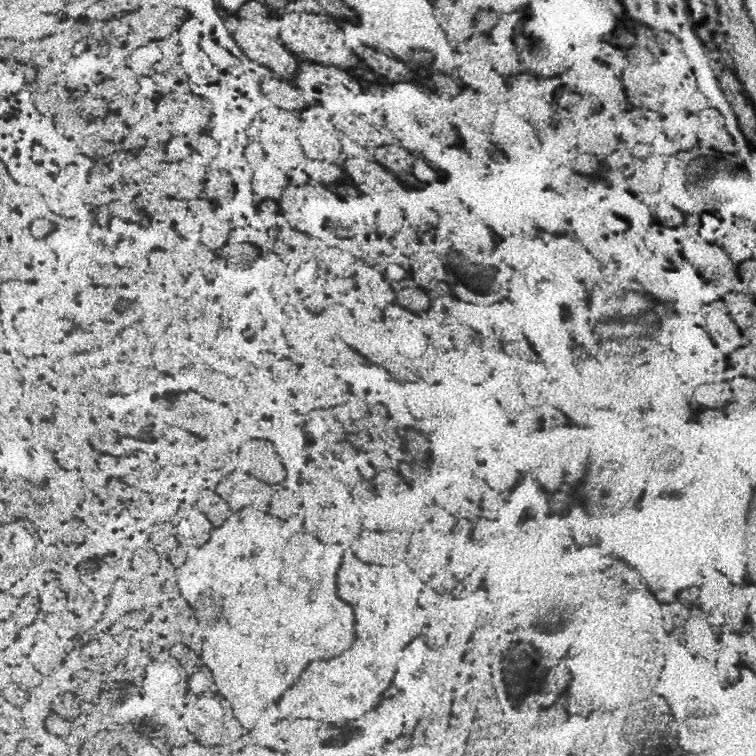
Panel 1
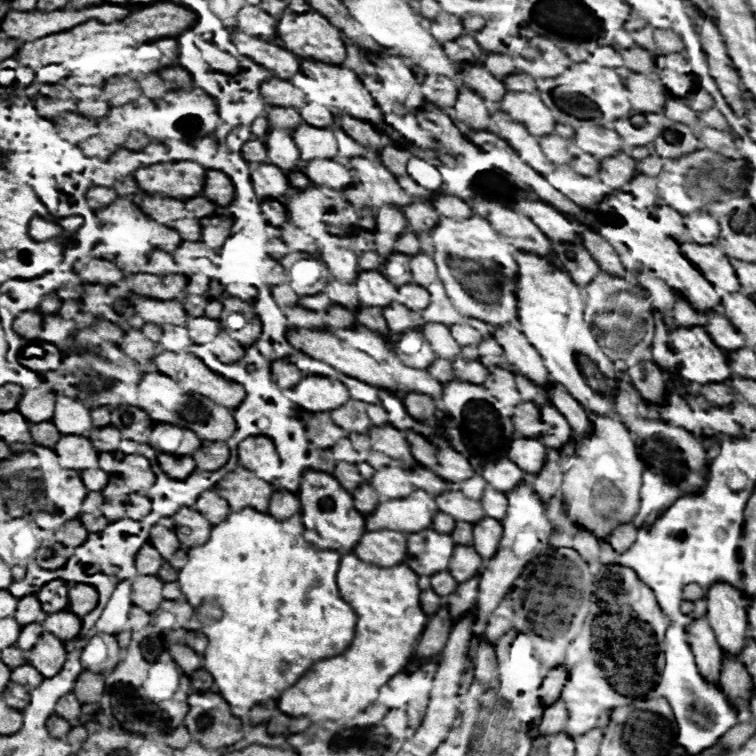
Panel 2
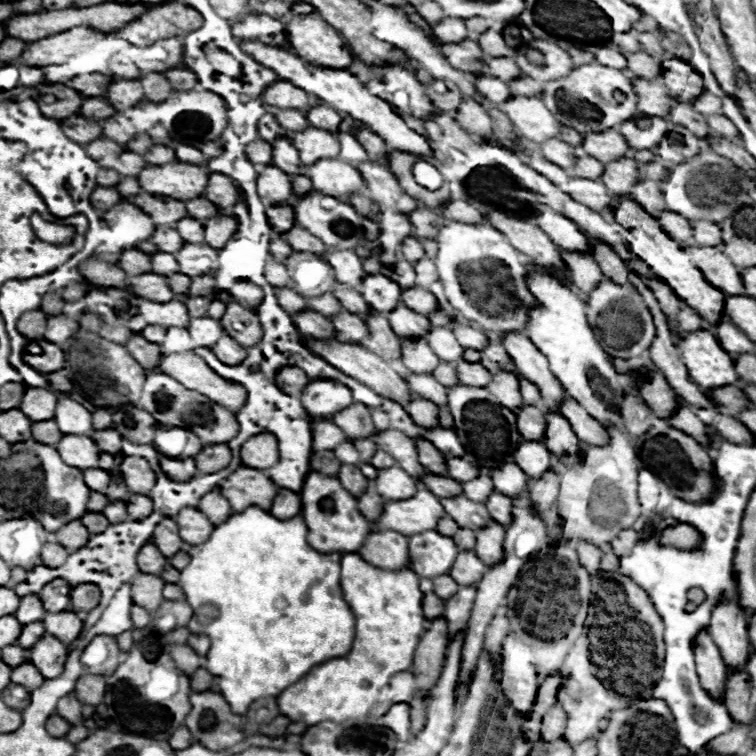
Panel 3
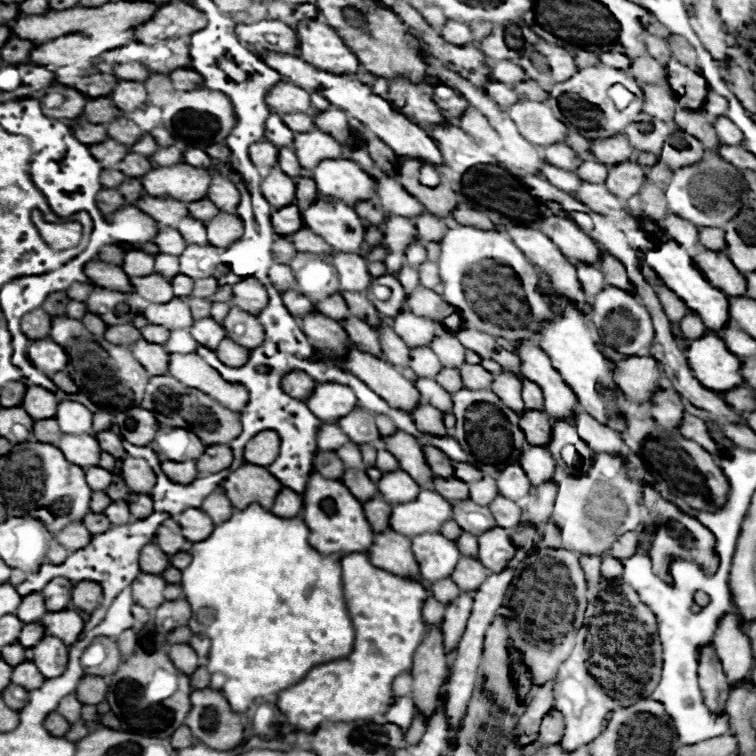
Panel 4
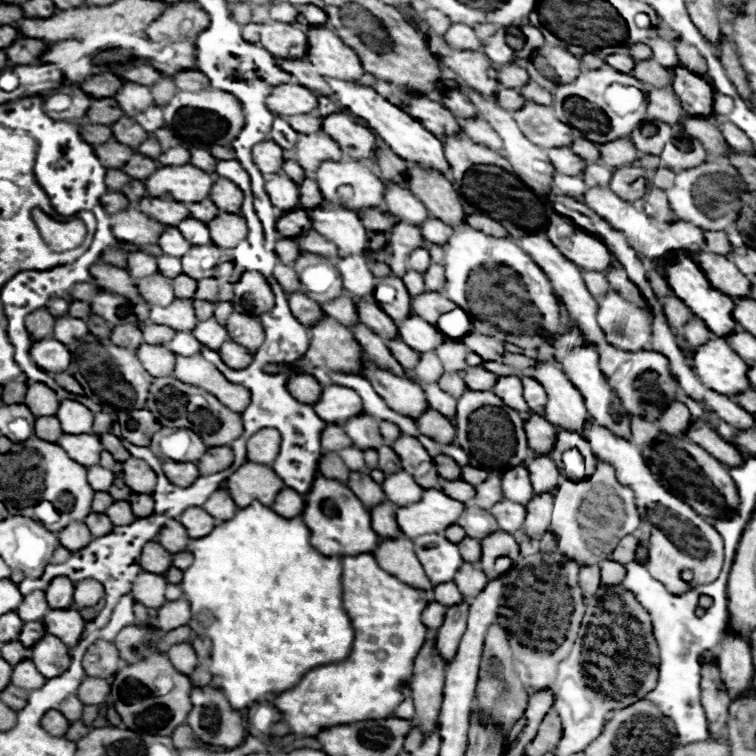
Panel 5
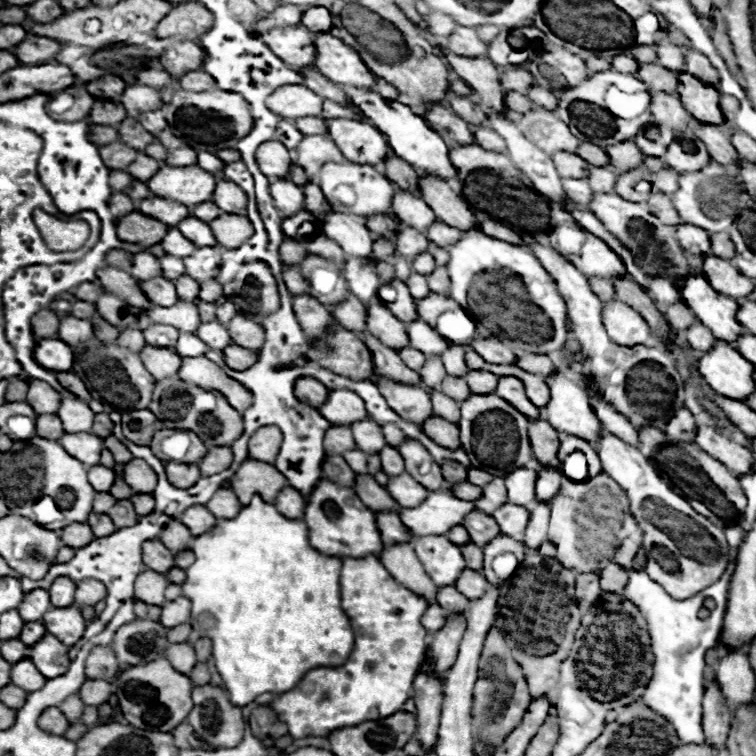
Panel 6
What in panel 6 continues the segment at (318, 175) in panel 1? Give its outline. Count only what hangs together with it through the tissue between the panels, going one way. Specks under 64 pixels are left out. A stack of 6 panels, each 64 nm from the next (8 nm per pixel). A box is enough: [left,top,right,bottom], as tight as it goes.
[318,162,394,218]

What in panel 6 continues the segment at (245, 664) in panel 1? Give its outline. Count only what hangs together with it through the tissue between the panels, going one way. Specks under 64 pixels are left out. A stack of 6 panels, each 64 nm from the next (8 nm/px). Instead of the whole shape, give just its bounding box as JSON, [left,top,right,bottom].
[182,496,354,708]

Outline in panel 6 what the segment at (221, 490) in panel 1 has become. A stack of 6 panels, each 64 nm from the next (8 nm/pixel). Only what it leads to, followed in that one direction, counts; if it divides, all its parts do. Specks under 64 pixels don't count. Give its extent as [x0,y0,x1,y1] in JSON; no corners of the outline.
[228,458,286,506]

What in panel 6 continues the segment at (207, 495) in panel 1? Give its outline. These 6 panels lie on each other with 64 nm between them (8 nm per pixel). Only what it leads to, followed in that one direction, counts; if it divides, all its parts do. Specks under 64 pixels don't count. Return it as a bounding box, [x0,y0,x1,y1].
[206,488,240,520]

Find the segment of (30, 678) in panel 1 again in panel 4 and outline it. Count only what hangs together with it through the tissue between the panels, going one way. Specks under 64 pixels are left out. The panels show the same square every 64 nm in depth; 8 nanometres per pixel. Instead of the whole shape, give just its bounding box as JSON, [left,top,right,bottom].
[12,662,44,692]

